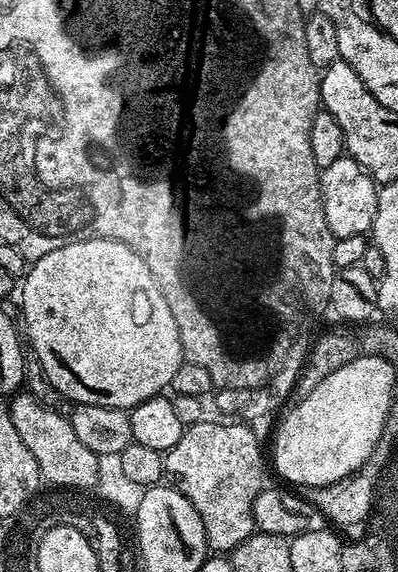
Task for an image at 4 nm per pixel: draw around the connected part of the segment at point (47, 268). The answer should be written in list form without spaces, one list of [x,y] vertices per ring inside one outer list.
[[[93,237],[87,241],[77,241],[71,245],[60,247],[56,251],[48,251],[48,255],[44,255],[39,261],[33,262],[29,266],[28,272],[25,274],[24,280],[20,285],[20,293],[22,289],[22,321],[26,324],[26,333],[30,336],[30,345],[34,348],[33,356],[36,358],[39,365],[42,367],[42,374],[48,379],[48,383],[52,383],[52,387],[56,387],[56,391],[60,391],[60,395],[64,395],[74,405],[99,405],[100,407],[116,407],[117,409],[131,410],[134,406],[144,403],[150,397],[157,397],[169,386],[172,375],[176,375],[176,367],[180,367],[184,360],[182,356],[182,344],[180,343],[180,335],[176,327],[176,319],[172,319],[172,311],[168,311],[168,303],[164,299],[162,289],[158,286],[158,281],[148,271],[148,267],[140,259],[138,253],[134,253],[119,241],[109,241],[103,237]]]

